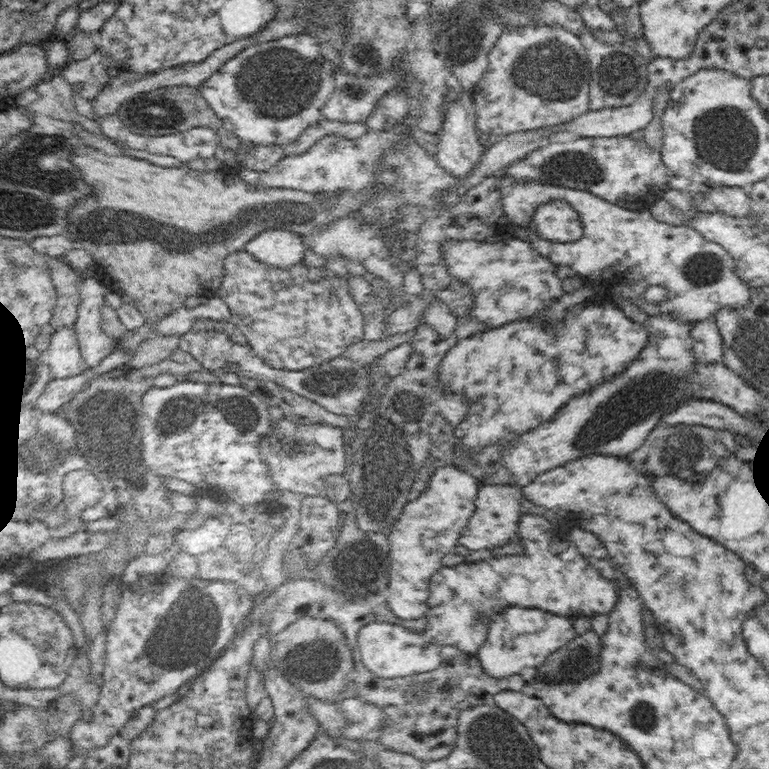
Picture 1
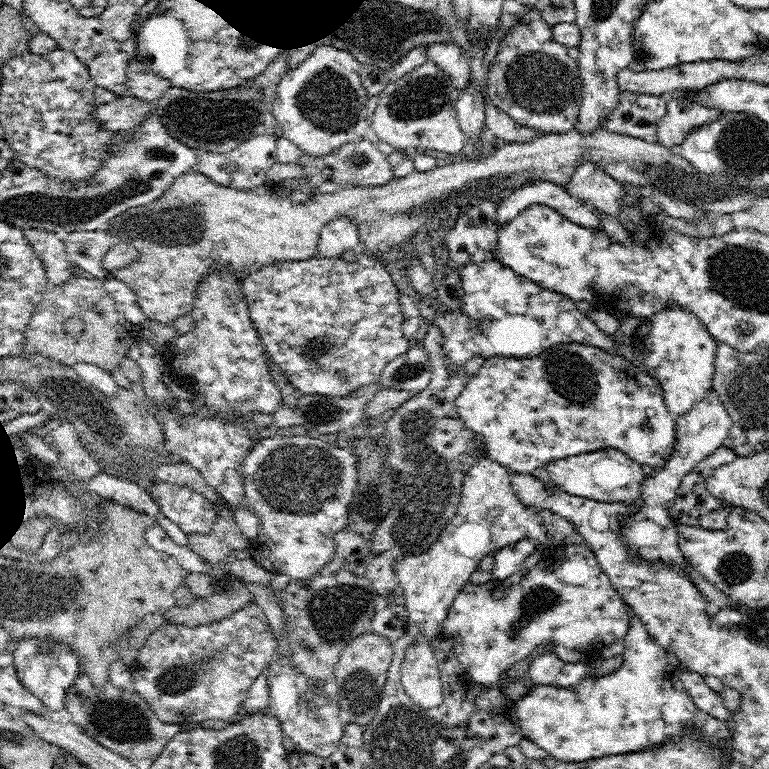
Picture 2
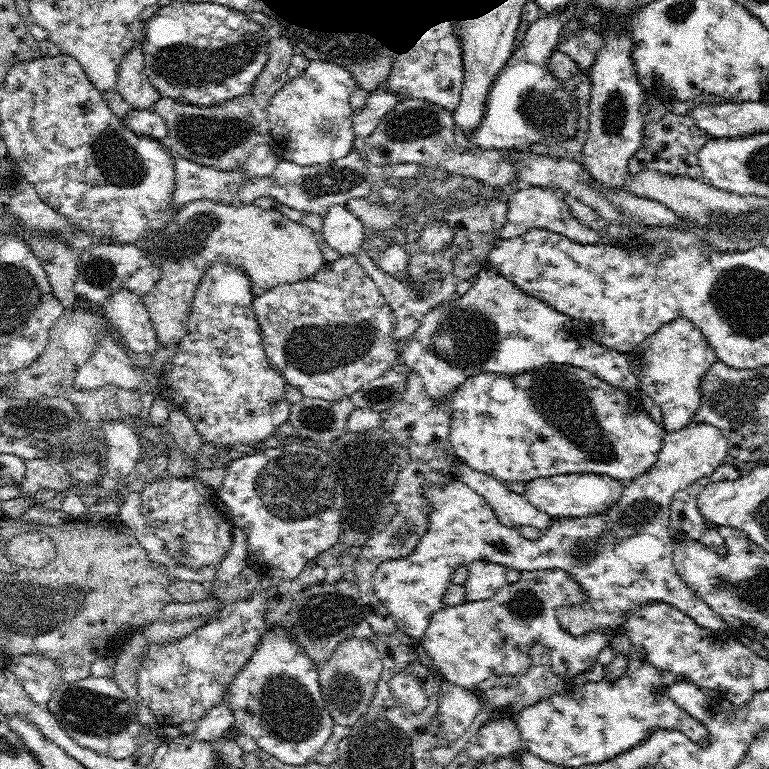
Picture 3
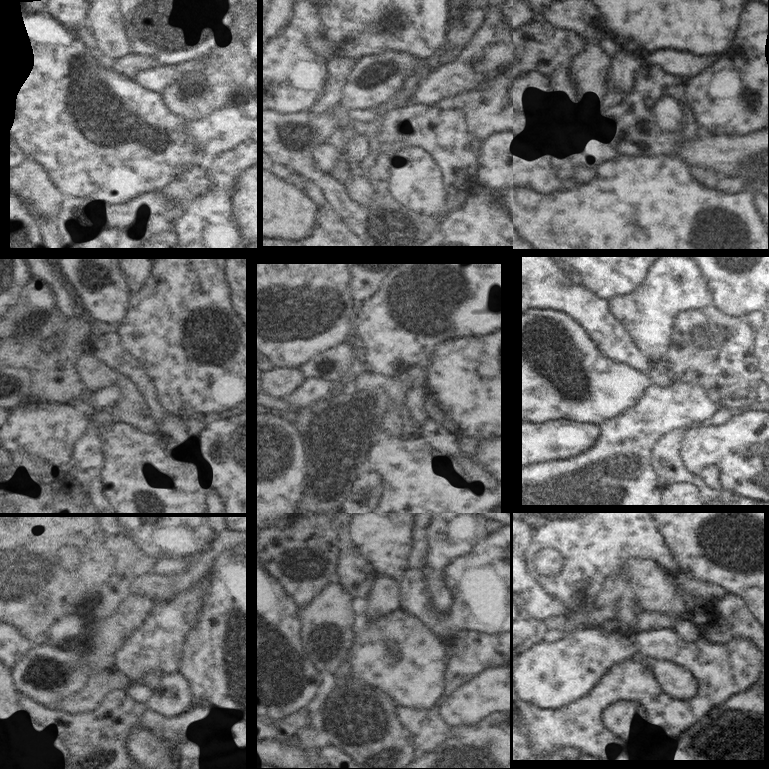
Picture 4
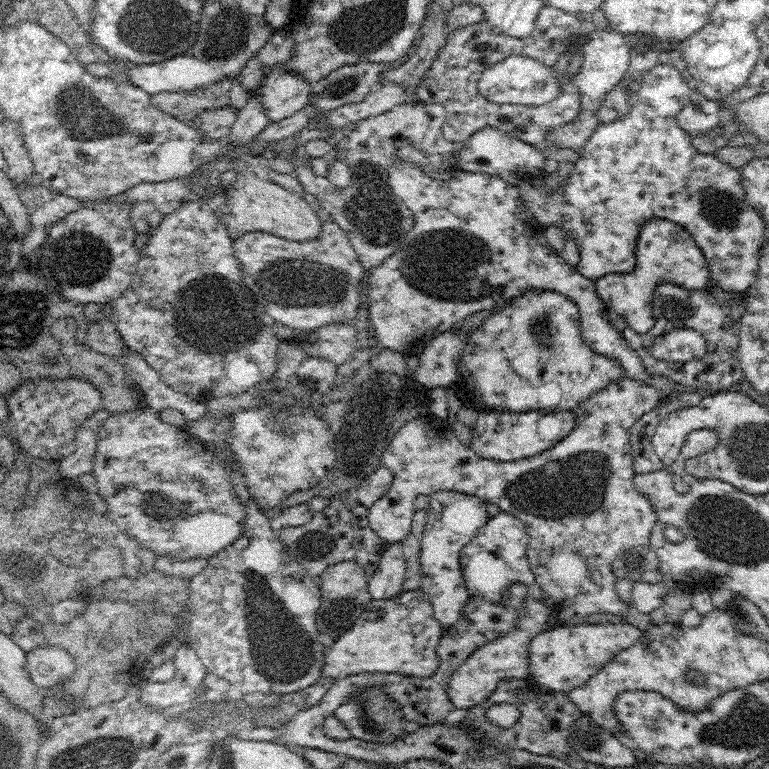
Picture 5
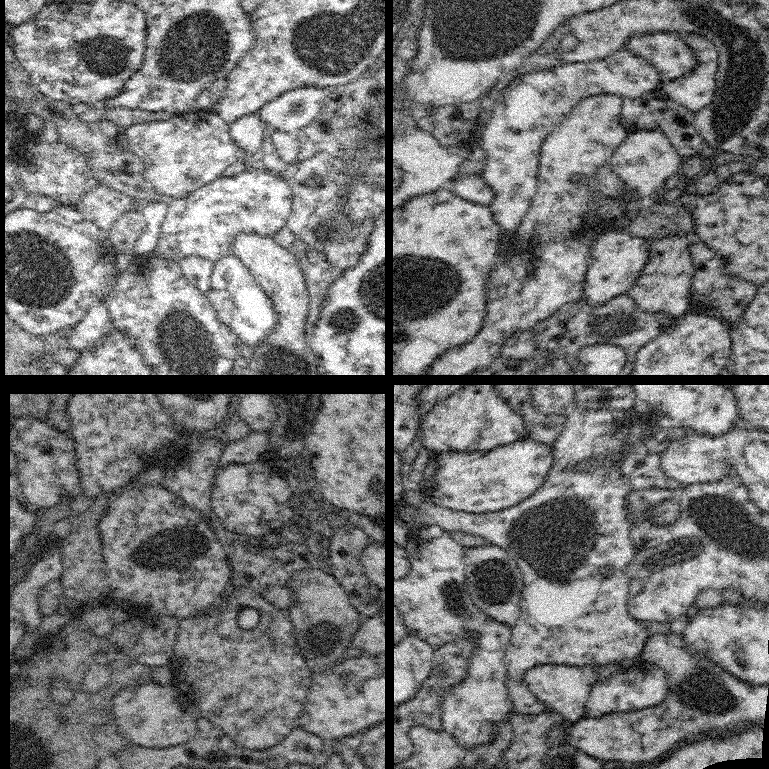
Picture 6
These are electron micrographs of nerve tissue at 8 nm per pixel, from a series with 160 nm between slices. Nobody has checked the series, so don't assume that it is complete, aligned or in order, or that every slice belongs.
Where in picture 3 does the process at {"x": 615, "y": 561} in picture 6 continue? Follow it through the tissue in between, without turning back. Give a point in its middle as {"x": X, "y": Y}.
{"x": 624, "y": 557}

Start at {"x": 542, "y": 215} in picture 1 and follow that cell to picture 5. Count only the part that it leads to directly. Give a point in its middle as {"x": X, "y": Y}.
{"x": 636, "y": 169}

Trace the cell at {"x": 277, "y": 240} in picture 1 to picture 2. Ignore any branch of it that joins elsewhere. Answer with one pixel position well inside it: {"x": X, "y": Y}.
{"x": 338, "y": 236}

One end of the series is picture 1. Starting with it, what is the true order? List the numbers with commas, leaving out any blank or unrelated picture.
1, 2, 3, 4, 5, 6

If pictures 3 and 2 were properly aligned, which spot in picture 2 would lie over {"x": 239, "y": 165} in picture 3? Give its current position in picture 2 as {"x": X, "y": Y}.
{"x": 245, "y": 151}

